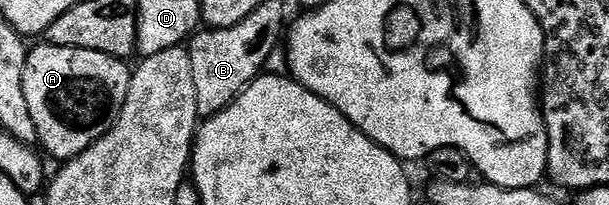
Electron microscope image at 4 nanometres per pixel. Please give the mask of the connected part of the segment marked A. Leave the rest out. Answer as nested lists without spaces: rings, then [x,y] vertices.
[[[48,42],[38,44],[41,45],[30,51],[23,70],[23,94],[27,94],[27,110],[31,110],[31,118],[35,121],[40,147],[45,147],[57,162],[73,160],[99,138],[106,136],[111,126],[115,126],[123,110],[123,102],[127,102],[131,68],[126,61],[116,60],[95,50],[64,48]]]

